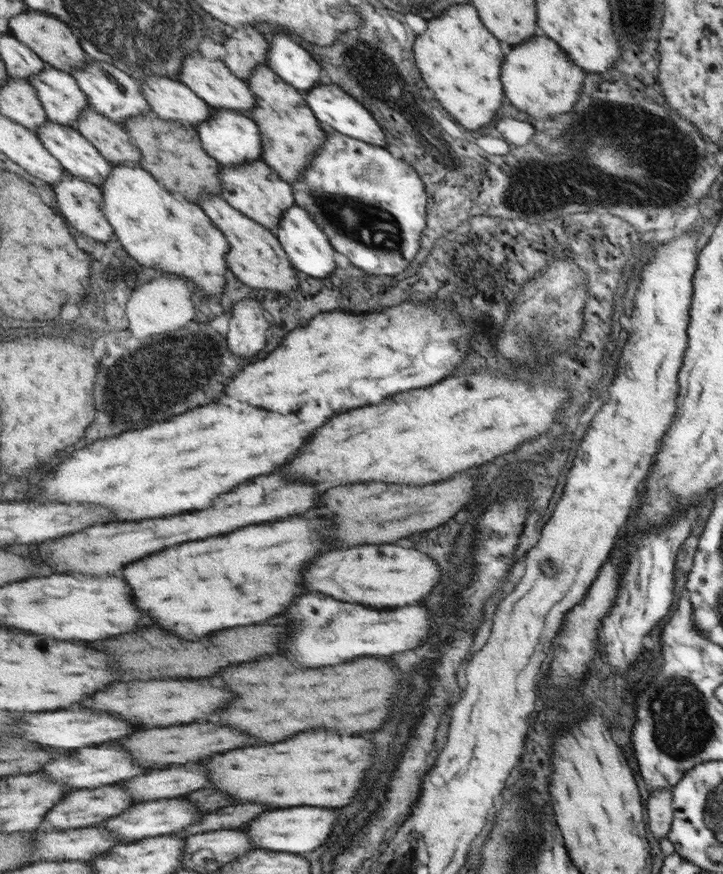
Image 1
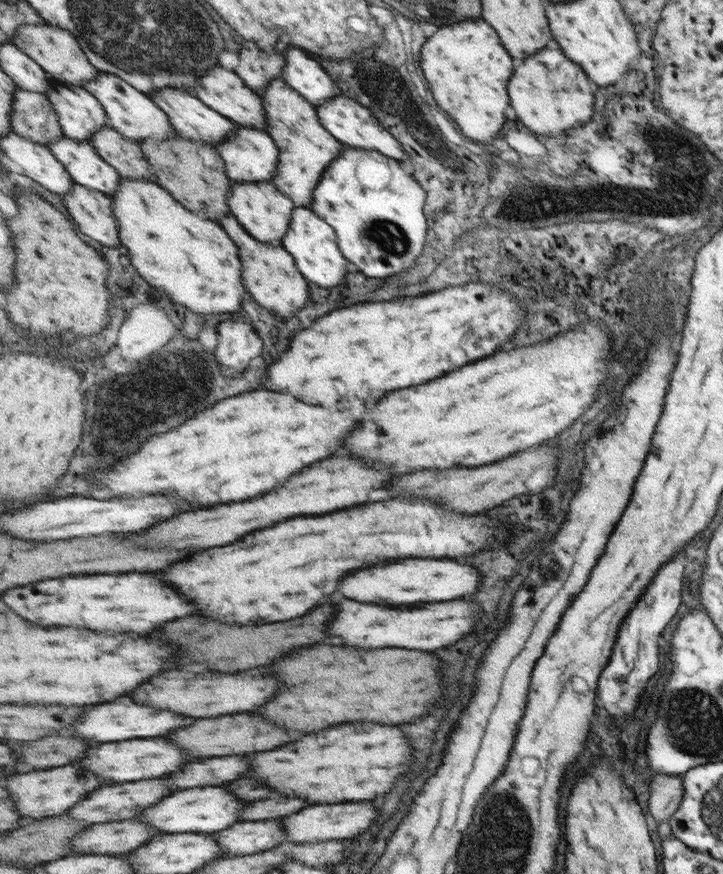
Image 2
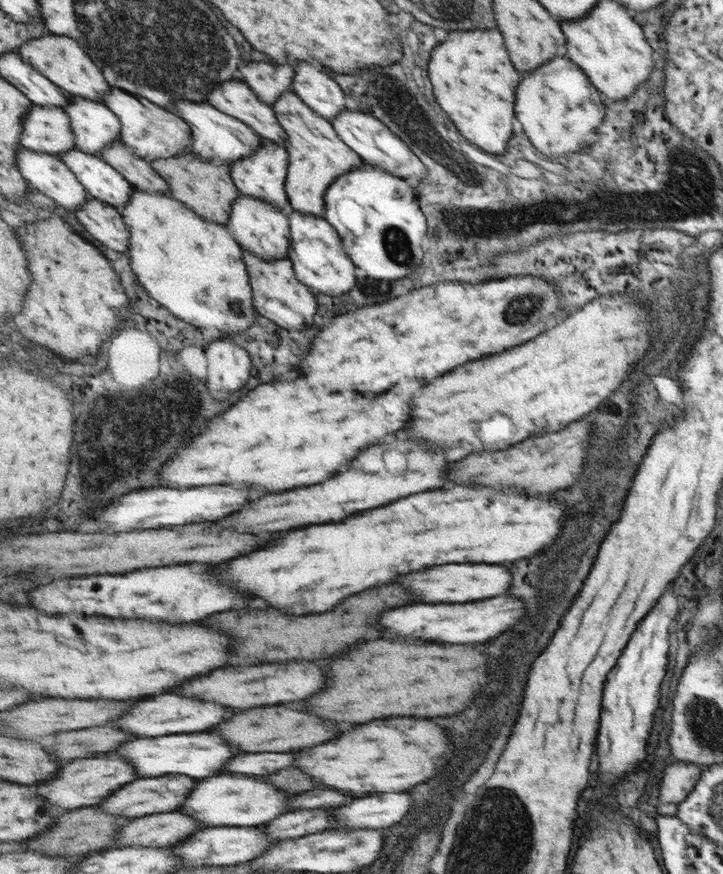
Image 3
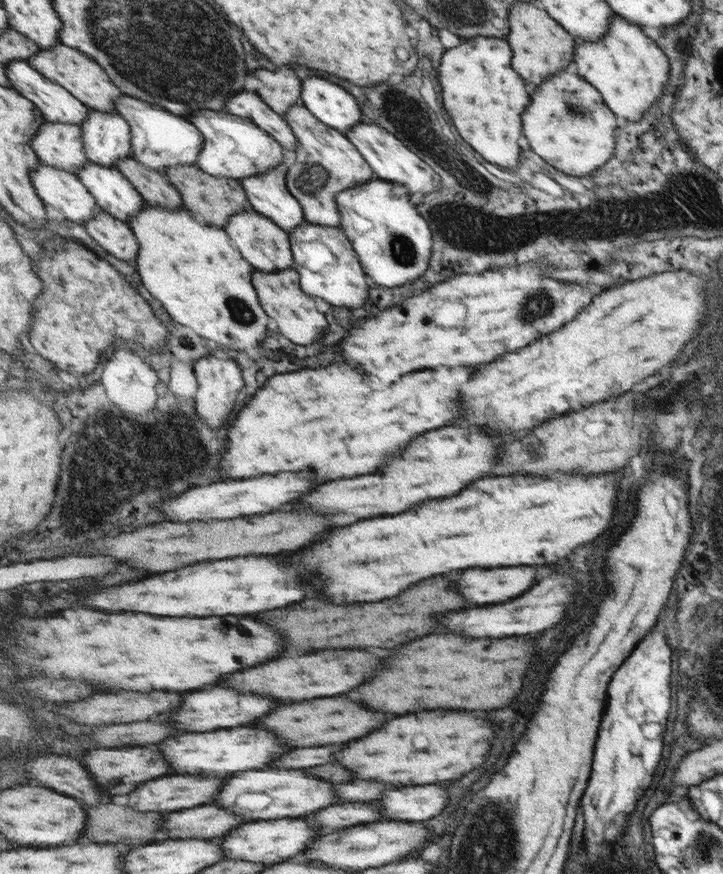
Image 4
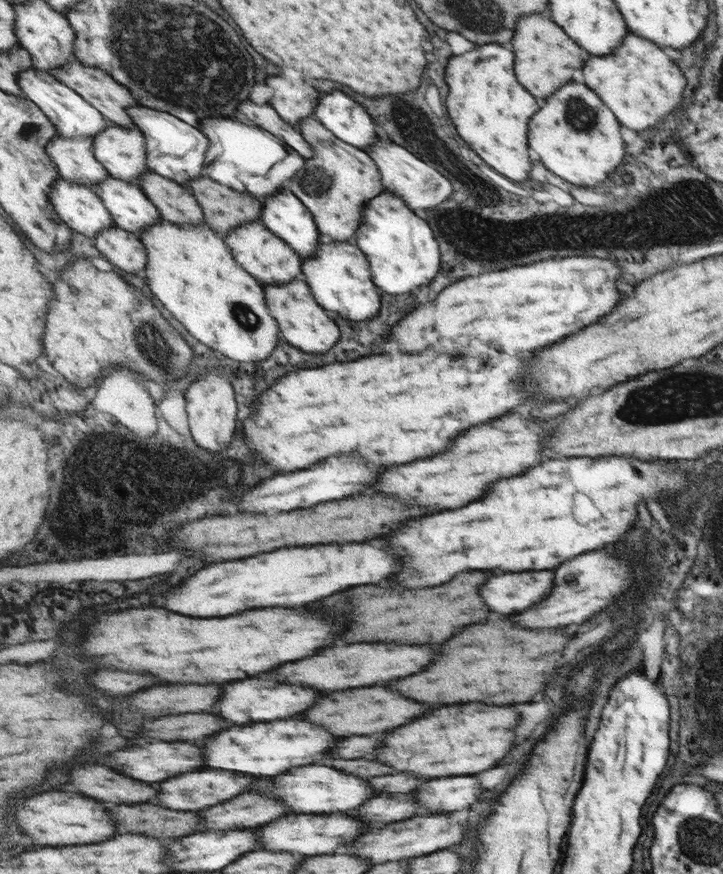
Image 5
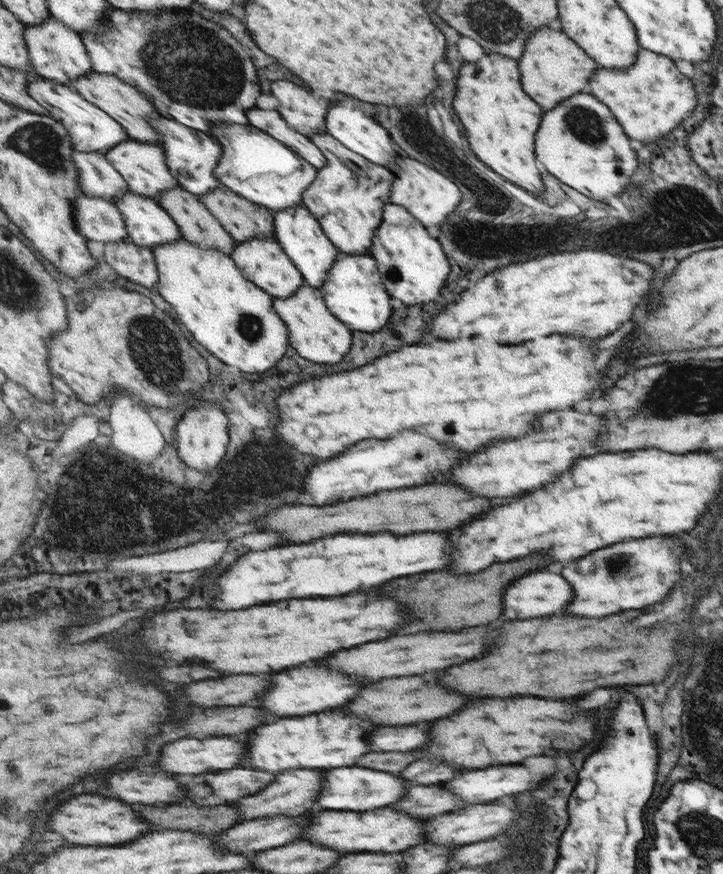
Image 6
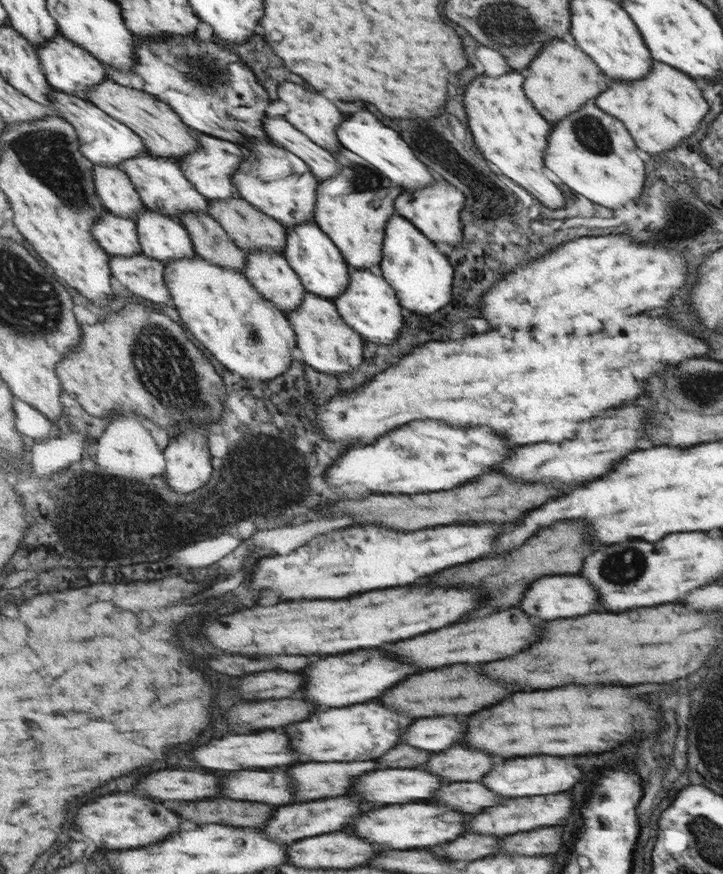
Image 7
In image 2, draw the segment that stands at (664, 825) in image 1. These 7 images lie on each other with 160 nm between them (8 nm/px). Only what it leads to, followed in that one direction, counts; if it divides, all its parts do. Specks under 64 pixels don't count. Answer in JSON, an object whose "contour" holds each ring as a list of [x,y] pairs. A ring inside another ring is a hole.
{"contour":[[[655,776],[649,784],[649,814],[653,820],[663,822],[672,816],[683,796],[681,776]]]}

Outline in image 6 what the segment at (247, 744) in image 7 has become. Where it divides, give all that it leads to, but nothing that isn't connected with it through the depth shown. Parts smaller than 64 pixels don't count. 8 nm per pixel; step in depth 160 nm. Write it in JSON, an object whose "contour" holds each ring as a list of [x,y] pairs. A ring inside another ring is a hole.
{"contour":[[[185,738],[173,744],[167,744],[167,748],[163,746],[157,768],[169,774],[205,774],[213,770],[229,770],[245,762],[245,748],[247,748],[245,742],[237,742],[231,738],[209,738],[209,740]]]}

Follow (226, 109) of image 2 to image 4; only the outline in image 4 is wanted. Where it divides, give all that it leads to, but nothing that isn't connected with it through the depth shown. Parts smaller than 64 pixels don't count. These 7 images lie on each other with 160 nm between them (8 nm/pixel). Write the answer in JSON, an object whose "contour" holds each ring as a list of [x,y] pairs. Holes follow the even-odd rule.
{"contour":[[[245,90],[243,94],[237,94],[227,102],[227,110],[231,114],[237,114],[237,116],[257,123],[257,126],[260,126],[265,132],[271,133],[289,154],[294,153],[298,147],[297,135],[293,132],[292,126],[285,116],[269,108],[261,100],[261,96]]]}

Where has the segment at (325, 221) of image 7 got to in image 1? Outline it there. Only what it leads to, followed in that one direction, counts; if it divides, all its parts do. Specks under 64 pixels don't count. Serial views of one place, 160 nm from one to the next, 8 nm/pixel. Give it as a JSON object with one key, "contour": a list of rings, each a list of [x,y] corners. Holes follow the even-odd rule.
{"contour":[[[259,66],[259,70],[255,70],[255,74],[249,77],[249,86],[253,86],[253,94],[257,94],[257,110],[250,110],[249,116],[260,127],[261,140],[264,143],[263,160],[269,163],[283,180],[293,184],[309,168],[316,150],[324,145],[328,137],[325,125],[308,105],[306,93],[287,84],[269,66]]]}

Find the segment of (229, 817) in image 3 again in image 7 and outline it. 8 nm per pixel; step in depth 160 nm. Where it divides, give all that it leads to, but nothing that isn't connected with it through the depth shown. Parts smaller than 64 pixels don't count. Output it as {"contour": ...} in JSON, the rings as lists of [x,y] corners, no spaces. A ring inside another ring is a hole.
{"contour":[[[375,770],[357,780],[353,786],[353,796],[371,804],[409,804],[419,798],[431,798],[443,784],[443,778],[425,770]]]}

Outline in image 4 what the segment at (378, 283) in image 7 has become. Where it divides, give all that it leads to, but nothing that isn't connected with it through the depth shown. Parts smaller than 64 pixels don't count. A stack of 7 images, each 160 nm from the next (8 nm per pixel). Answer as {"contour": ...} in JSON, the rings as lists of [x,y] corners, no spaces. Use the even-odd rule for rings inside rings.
{"contour":[[[304,221],[290,234],[296,261],[294,268],[300,274],[300,285],[315,298],[323,298],[335,306],[361,308],[369,300],[369,284],[359,255],[349,237],[340,228]]]}

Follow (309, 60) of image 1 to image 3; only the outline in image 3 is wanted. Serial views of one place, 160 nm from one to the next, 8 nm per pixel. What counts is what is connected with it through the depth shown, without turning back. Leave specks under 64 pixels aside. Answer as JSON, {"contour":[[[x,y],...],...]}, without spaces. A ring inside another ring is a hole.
{"contour":[[[311,64],[299,66],[297,78],[293,78],[293,92],[305,98],[305,104],[326,119],[332,120],[345,110],[345,92],[341,86]]]}

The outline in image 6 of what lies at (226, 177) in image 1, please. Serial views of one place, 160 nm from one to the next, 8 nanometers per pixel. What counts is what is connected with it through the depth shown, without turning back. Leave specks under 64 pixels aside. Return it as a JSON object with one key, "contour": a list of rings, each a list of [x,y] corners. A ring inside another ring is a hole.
{"contour":[[[255,237],[235,245],[230,254],[236,265],[257,286],[266,290],[273,298],[289,298],[303,285],[307,284],[304,274],[297,268],[293,259],[284,251],[281,243],[273,237]]]}

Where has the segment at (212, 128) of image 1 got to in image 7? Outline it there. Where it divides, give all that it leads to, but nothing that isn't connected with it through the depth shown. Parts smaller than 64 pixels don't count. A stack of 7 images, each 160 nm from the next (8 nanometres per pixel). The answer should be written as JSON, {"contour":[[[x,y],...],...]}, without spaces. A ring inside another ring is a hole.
{"contour":[[[307,221],[287,229],[288,245],[283,254],[291,266],[300,275],[308,292],[317,296],[335,300],[343,294],[350,283],[351,266],[349,266],[341,249],[329,238],[315,221]]]}

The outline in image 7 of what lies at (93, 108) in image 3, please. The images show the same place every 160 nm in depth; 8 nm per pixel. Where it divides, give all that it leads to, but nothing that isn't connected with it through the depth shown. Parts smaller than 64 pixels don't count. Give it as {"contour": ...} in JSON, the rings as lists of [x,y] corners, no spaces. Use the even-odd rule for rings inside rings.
{"contour":[[[149,153],[133,158],[129,162],[121,163],[121,169],[125,171],[133,181],[133,184],[139,190],[142,201],[151,210],[161,211],[163,214],[173,216],[178,219],[179,216],[188,212],[207,212],[207,198],[203,196],[194,184],[191,184],[179,164],[171,158],[159,158]]]}

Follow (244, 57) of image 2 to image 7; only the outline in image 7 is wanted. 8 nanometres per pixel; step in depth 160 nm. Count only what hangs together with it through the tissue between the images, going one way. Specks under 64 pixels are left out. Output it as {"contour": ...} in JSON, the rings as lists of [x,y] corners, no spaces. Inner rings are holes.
{"contour":[[[293,82],[281,84],[279,96],[290,106],[284,117],[297,130],[329,151],[338,151],[342,147],[337,138],[337,126],[343,122],[343,116],[331,100]]]}

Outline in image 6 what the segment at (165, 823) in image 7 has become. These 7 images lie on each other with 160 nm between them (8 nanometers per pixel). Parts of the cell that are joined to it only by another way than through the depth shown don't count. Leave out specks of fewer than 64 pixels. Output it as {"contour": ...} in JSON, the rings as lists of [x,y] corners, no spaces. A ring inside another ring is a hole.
{"contour":[[[75,796],[69,802],[61,804],[49,818],[49,830],[59,832],[65,840],[81,846],[117,846],[127,844],[131,840],[137,840],[153,826],[145,822],[129,804],[123,804],[121,800],[111,800],[103,796]]]}

